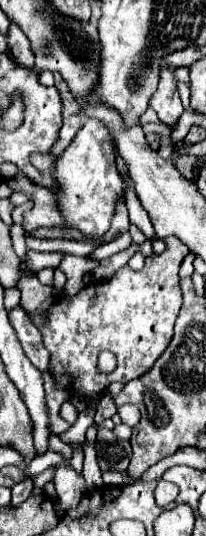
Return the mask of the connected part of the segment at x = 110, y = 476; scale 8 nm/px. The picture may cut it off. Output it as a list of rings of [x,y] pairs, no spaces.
[[[103,471],[103,483],[105,485],[129,485],[129,483],[137,483],[137,481],[143,481],[143,477],[139,479],[129,479],[127,471]]]

